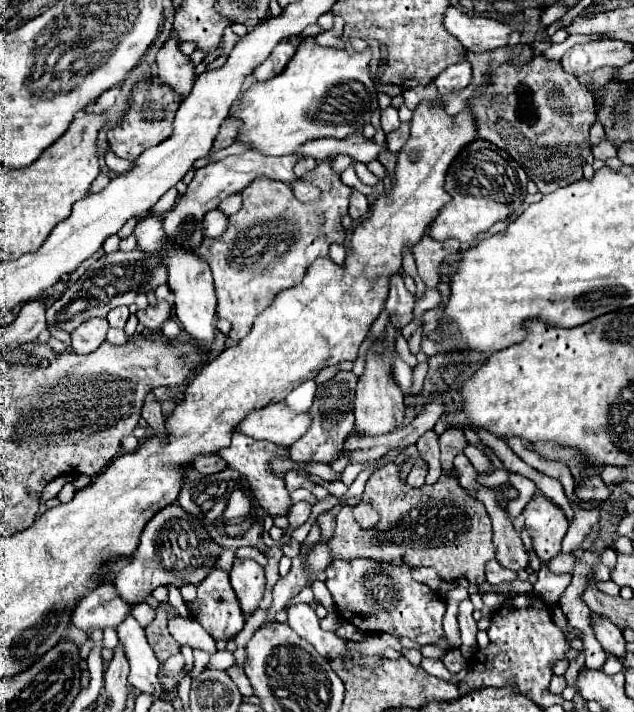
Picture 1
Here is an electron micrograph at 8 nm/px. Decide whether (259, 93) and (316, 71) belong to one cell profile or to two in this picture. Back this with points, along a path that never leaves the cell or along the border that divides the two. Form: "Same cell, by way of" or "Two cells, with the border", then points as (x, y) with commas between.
Same cell, by way of (288, 80)

